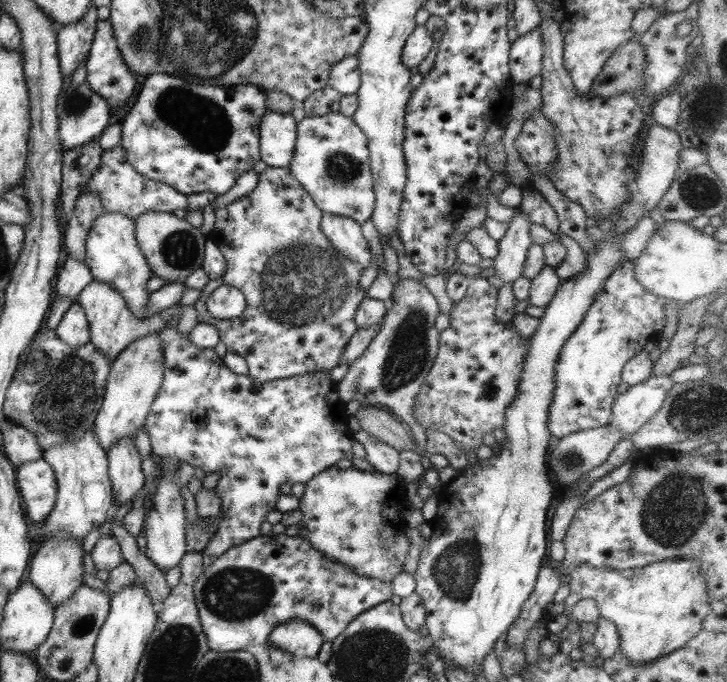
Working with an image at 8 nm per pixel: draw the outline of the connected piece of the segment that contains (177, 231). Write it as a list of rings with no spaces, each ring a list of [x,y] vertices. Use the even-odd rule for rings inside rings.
[[[146,212],[134,219],[135,238],[139,250],[143,253],[152,276],[159,276],[167,283],[184,282],[192,270],[202,266],[204,257],[203,236],[198,228],[193,228],[185,219],[172,213]]]

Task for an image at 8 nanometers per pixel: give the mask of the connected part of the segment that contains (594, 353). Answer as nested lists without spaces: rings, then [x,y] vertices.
[[[619,259],[598,292],[581,322],[563,342],[555,362],[555,388],[546,426],[553,438],[607,425],[625,362],[642,352],[647,342],[656,343],[659,334],[665,335],[672,324],[672,311],[667,307],[670,301],[650,294],[637,282],[629,259]]]

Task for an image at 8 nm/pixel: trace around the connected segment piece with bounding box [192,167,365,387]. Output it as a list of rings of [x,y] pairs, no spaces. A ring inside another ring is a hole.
[[[266,167],[257,173],[257,184],[252,191],[214,210],[214,225],[209,239],[217,245],[226,267],[221,278],[209,280],[201,288],[199,299],[192,306],[197,311],[197,323],[213,326],[226,350],[245,360],[246,376],[256,387],[263,382],[299,374],[332,373],[333,368],[339,366],[339,357],[357,330],[353,316],[361,299],[365,298],[365,290],[358,288],[361,270],[356,262],[339,256],[333,250],[320,231],[321,215],[322,212],[289,171],[277,167]],[[221,285],[237,288],[245,298],[245,309],[237,319],[216,320],[207,313],[206,300]]]

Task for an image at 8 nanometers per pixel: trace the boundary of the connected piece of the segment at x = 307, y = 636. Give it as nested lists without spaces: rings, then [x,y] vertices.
[[[300,618],[273,627],[268,638],[271,646],[297,658],[316,658],[324,641],[313,626]]]

